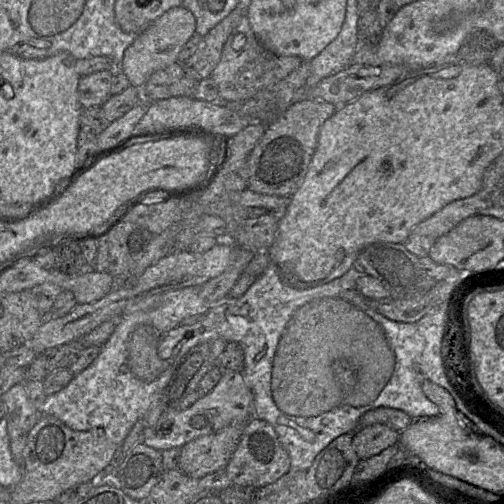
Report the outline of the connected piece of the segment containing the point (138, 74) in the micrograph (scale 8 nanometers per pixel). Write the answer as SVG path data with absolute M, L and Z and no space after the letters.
M178 6L162 14L146 30L138 34L134 42L125 50L122 61L122 72L130 85L141 88L148 83L154 72L176 63L180 51L195 34L195 27L194 15L186 8Z

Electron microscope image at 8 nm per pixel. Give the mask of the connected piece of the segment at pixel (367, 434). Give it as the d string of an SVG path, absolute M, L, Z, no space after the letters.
M373 424L353 433L353 448L360 460L381 453L386 448L398 445L400 432L385 424Z

